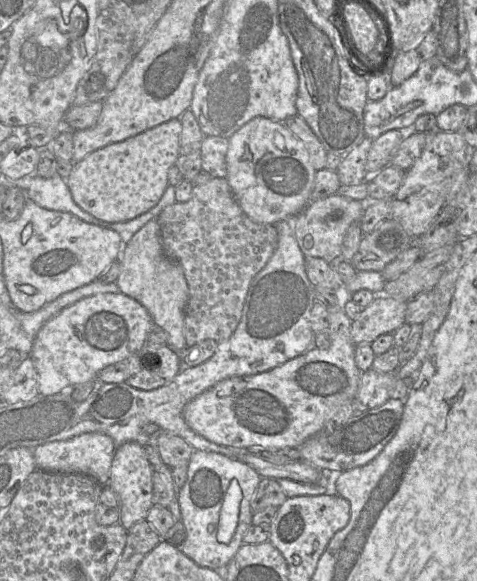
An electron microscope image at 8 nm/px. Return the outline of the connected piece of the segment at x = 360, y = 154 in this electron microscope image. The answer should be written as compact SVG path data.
M365 137L362 142L349 152L336 169L342 185L357 185L366 181L369 174L365 164L373 139Z

